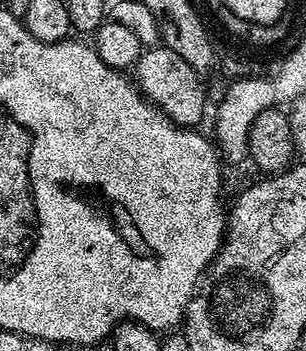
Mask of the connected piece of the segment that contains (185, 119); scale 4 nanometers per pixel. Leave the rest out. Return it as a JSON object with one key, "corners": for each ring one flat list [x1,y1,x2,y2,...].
{"corners":[[165,46,147,47,138,59,136,65,137,72,136,83,138,85,138,91,151,104,156,105,172,123,180,125,181,128,197,129,199,127,198,123,206,116,206,88,202,85,203,77,192,66,188,66,188,62,184,62,184,58,180,58,180,54,176,54,176,50]]}

